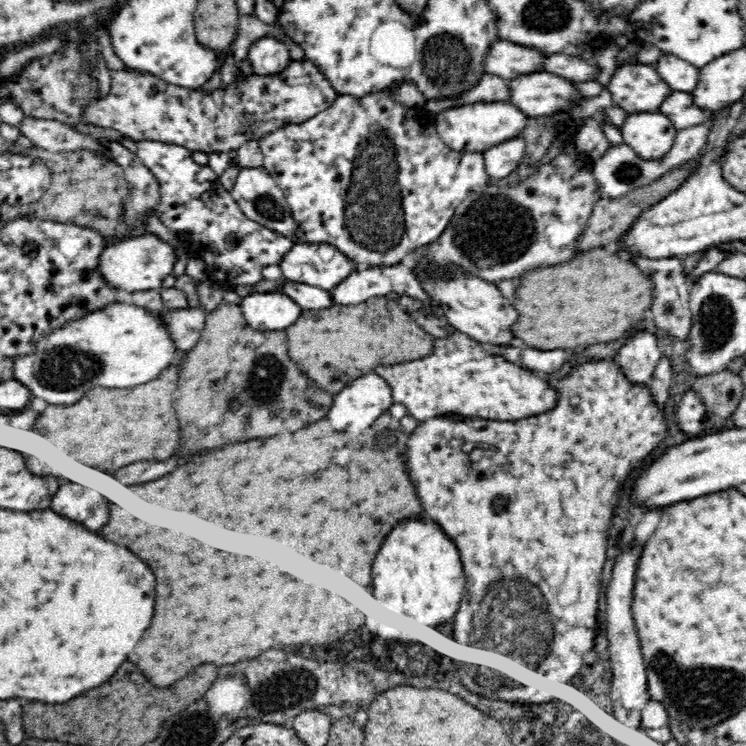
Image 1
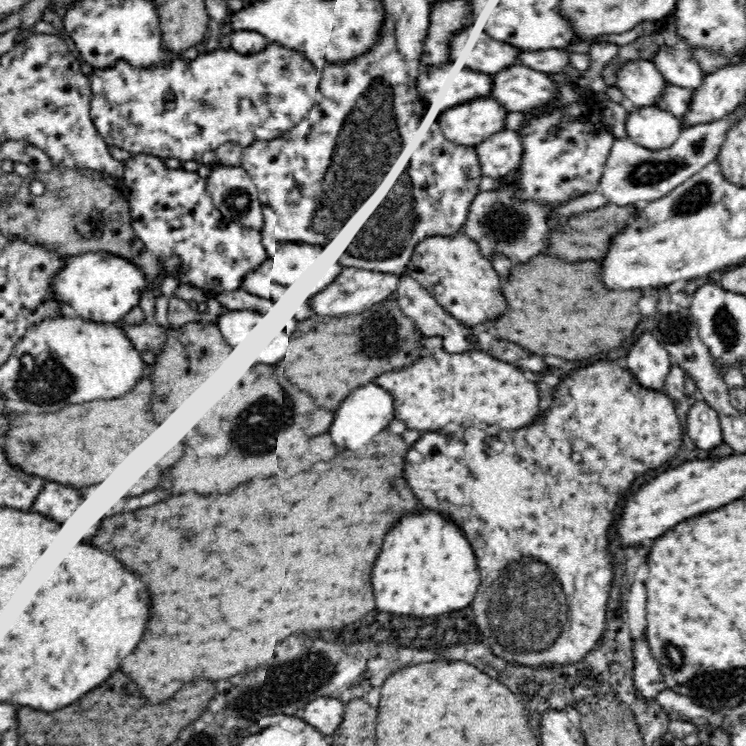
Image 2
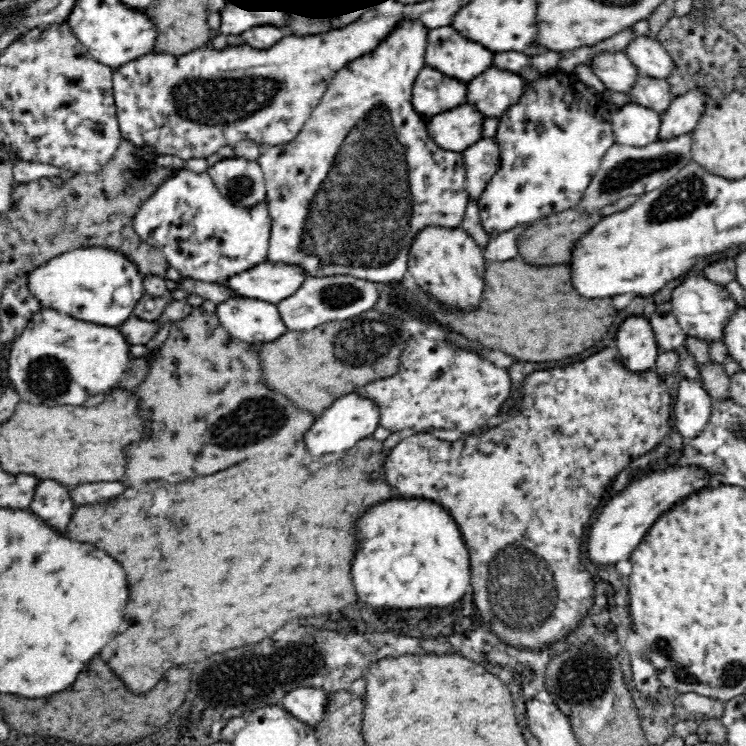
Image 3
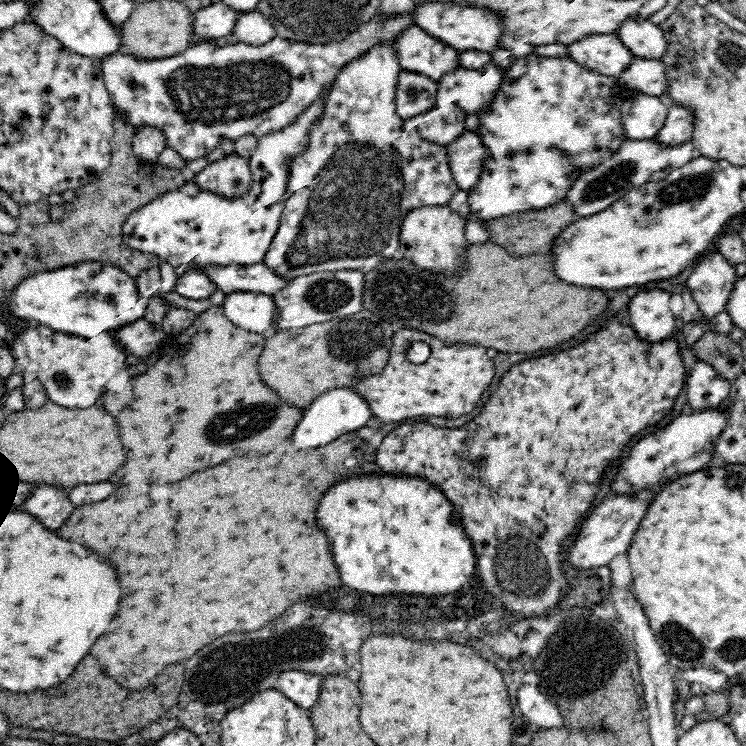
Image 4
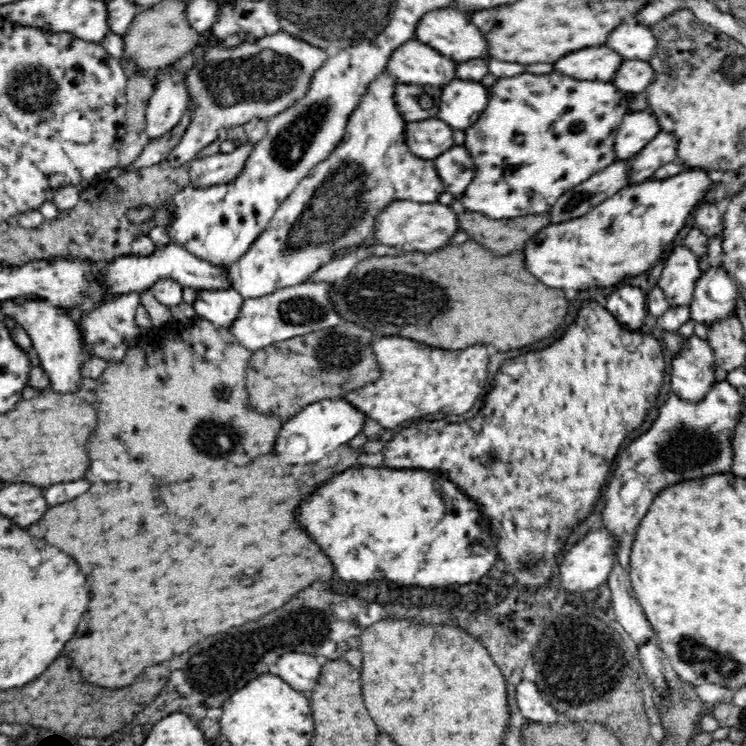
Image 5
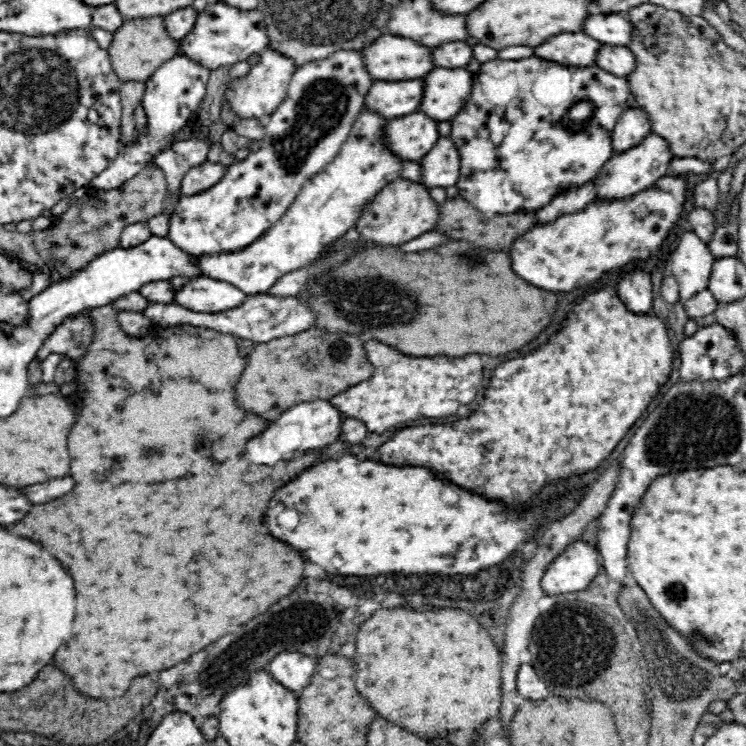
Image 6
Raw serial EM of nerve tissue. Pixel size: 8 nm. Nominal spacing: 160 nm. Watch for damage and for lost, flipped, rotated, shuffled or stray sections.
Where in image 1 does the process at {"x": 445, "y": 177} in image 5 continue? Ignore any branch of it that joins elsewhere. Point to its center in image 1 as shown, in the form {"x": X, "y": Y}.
{"x": 502, "y": 160}

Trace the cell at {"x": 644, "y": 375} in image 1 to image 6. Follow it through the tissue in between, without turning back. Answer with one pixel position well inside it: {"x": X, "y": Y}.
{"x": 636, "y": 290}

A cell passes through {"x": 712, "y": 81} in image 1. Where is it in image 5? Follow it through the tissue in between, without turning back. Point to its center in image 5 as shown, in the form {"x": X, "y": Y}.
{"x": 661, "y": 151}

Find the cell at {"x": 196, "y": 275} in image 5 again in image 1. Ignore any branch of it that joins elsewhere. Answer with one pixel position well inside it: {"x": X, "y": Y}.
{"x": 323, "y": 265}

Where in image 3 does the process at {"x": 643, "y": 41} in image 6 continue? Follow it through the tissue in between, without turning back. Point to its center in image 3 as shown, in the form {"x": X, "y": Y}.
{"x": 743, "y": 131}

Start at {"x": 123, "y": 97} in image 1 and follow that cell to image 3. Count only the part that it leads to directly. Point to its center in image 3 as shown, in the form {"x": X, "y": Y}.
{"x": 189, "y": 106}

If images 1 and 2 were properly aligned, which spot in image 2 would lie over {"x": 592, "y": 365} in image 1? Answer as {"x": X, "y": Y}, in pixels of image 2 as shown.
{"x": 601, "y": 382}

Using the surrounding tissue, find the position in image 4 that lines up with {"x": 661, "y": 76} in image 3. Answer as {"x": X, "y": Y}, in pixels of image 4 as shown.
{"x": 669, "y": 68}

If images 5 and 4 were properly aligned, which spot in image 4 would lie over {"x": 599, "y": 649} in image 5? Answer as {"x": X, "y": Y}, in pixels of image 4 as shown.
{"x": 595, "y": 633}

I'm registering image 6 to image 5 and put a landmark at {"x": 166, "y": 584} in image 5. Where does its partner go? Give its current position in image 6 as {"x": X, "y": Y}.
{"x": 164, "y": 590}

